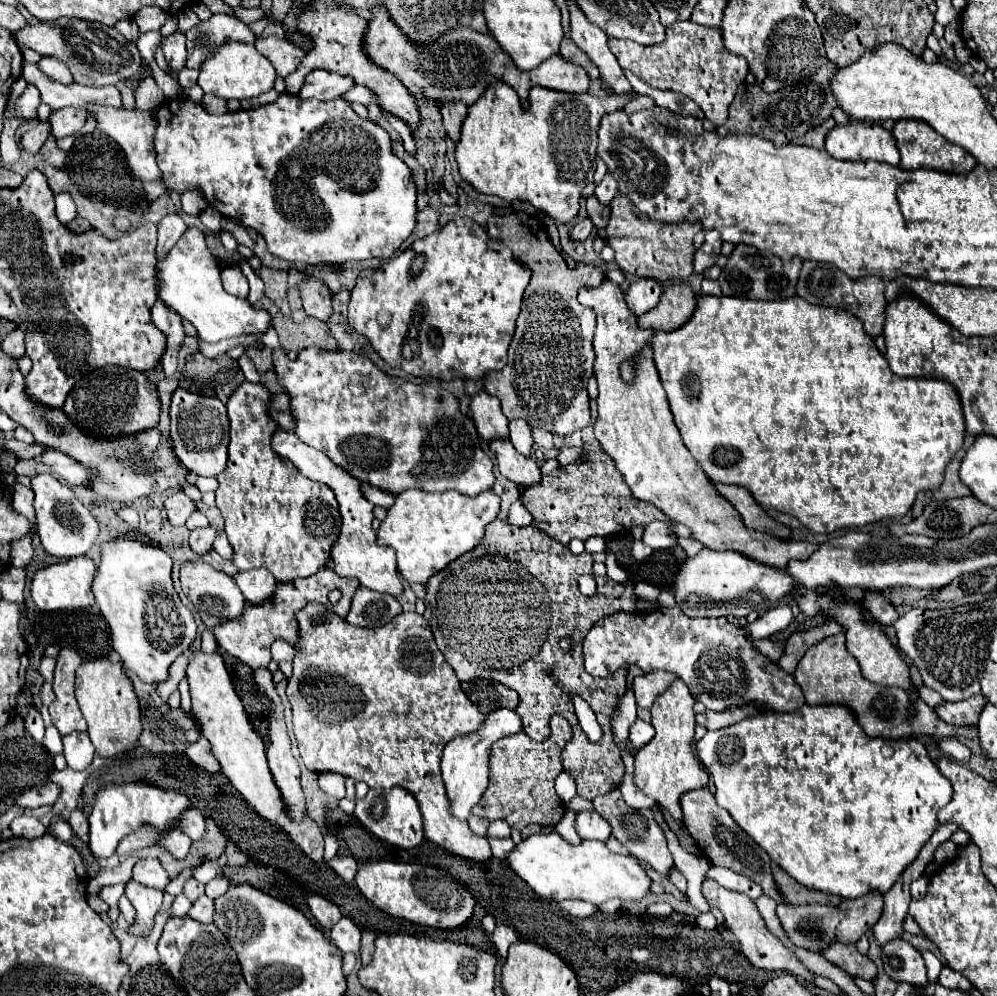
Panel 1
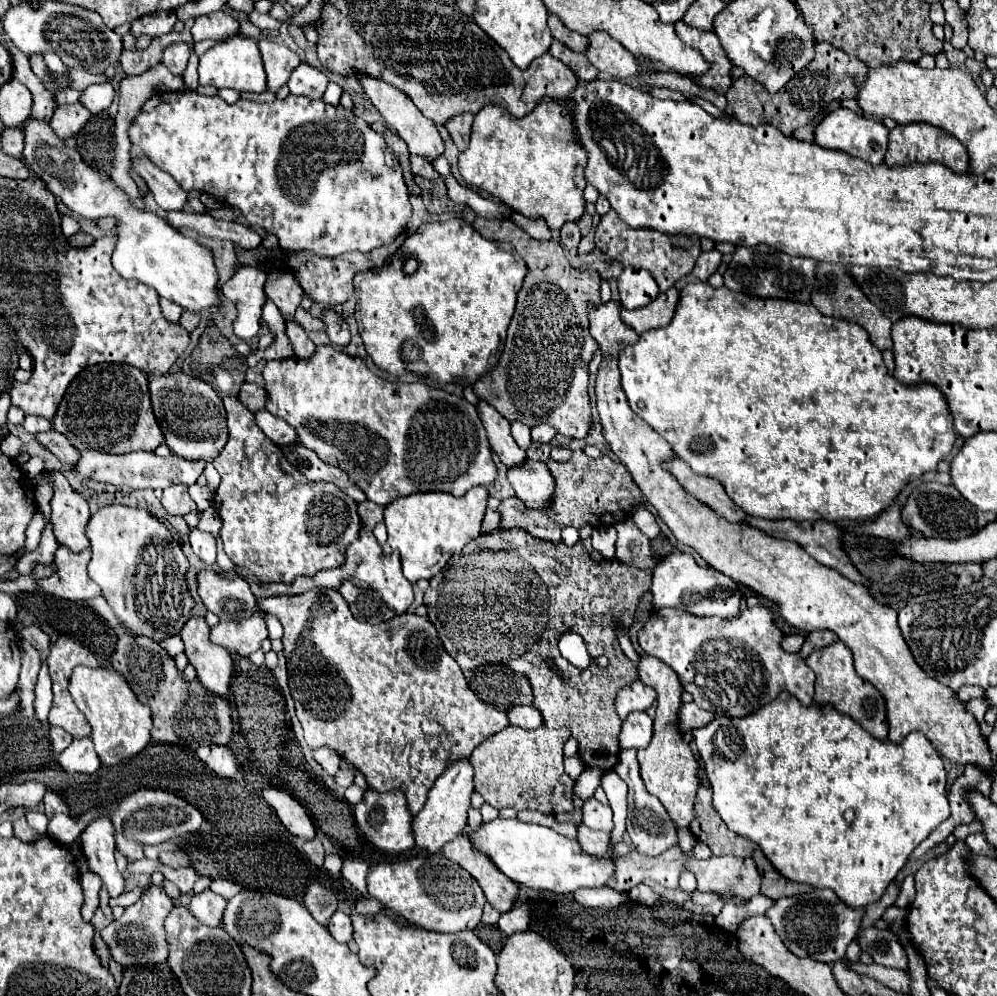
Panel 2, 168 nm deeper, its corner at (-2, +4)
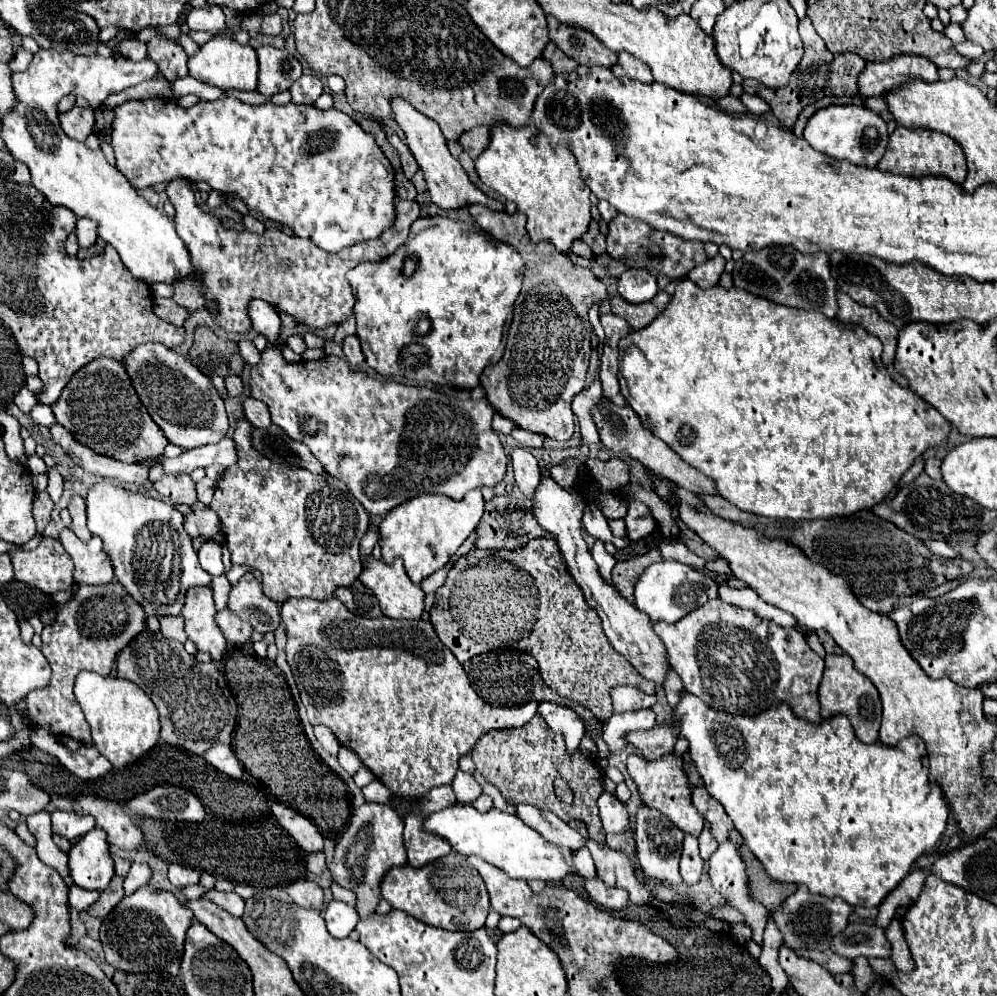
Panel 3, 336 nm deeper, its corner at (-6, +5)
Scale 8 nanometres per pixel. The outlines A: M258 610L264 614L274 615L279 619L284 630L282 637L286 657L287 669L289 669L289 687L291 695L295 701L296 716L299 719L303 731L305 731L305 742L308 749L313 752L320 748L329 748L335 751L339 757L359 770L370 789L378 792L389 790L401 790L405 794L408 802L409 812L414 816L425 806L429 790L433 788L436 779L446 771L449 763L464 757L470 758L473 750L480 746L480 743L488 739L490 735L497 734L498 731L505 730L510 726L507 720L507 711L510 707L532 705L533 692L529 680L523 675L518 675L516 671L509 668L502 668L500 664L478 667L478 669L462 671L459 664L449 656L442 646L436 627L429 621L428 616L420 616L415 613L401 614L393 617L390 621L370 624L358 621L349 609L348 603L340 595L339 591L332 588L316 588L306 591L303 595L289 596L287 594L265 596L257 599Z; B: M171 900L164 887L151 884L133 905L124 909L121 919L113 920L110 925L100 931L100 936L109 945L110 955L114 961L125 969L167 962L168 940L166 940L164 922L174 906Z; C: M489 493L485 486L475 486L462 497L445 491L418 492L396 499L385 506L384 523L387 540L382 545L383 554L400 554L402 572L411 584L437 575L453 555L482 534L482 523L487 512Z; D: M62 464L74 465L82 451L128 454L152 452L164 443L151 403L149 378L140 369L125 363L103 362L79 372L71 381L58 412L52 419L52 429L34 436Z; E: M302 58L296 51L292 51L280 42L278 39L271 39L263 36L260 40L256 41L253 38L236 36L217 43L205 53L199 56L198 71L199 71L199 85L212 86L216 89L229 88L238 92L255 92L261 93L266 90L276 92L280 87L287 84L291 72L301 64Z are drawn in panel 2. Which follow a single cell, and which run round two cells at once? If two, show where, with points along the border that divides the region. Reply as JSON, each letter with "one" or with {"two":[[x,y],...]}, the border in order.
{"A":{"two":[[464,671],[463,674],[468,686],[482,702],[506,711]]},"B":"one","C":"one","D":{"two":[[52,428],[58,430],[79,452]]},"E":{"two":[[257,41],[257,49],[260,52],[268,89]]}}

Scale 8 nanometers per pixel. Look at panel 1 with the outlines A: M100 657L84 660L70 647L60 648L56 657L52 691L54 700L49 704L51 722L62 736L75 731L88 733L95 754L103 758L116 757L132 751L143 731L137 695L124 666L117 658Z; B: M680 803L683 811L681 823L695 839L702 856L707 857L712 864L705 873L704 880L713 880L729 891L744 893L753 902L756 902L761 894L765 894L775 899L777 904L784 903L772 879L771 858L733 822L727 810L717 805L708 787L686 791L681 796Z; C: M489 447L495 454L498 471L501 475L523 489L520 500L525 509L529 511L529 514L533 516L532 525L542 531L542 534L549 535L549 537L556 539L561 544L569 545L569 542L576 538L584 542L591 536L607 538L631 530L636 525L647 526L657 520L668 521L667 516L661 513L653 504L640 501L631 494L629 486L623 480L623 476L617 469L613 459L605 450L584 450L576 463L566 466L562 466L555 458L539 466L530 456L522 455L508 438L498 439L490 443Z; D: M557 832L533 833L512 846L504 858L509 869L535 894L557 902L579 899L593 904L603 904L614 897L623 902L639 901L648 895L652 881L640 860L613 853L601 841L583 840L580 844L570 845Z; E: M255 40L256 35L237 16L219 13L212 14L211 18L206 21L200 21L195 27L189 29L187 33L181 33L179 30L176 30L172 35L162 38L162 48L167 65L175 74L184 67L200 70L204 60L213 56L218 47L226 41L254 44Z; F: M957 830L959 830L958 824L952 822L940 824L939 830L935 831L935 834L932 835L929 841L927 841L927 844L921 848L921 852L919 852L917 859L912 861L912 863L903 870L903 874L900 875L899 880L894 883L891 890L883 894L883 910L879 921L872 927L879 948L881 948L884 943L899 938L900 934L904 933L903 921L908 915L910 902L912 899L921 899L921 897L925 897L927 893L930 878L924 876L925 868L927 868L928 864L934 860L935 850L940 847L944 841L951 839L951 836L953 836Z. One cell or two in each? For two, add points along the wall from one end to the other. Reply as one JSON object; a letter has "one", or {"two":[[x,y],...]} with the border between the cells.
{"A":{"two":[[84,660],[74,672],[73,692],[79,710],[87,725],[86,732]]},"B":{"two":[[712,864],[718,863],[749,876],[759,885],[763,893]]},"C":{"two":[[540,466],[541,479],[534,485],[523,489]]},"D":"one","E":{"two":[[184,33],[187,53],[186,66]]},"F":{"two":[[923,876],[916,878],[910,884],[909,893],[912,898]]}}

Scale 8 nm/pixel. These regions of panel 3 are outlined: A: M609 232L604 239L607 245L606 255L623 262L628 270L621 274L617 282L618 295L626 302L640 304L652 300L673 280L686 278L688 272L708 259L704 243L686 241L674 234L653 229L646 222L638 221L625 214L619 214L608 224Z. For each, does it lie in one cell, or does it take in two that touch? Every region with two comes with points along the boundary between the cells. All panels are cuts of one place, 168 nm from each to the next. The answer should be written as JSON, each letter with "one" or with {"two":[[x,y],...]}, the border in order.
{"A":{"two":[[628,267],[633,266],[646,269],[654,277],[659,288]]}}

